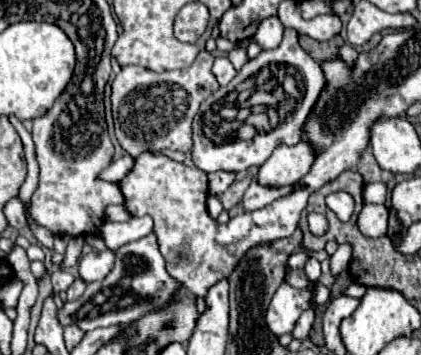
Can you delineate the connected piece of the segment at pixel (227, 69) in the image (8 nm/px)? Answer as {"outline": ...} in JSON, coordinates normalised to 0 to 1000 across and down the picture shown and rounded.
{"outline":[[[518,158],[518,163],[511,163],[504,203],[508,203],[513,225],[518,225],[527,242],[532,242],[532,237],[542,237],[542,231],[546,231],[546,225],[561,214],[558,192],[534,158]]]}

